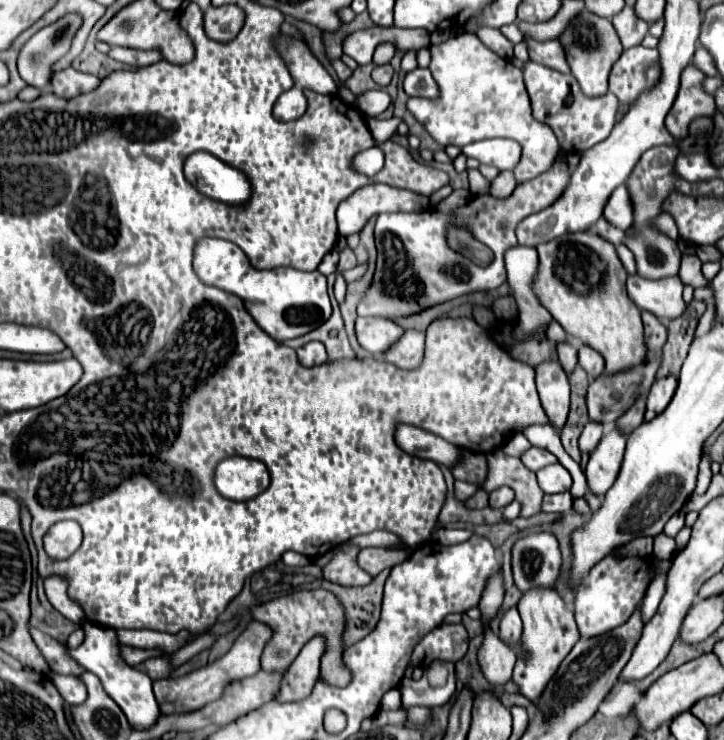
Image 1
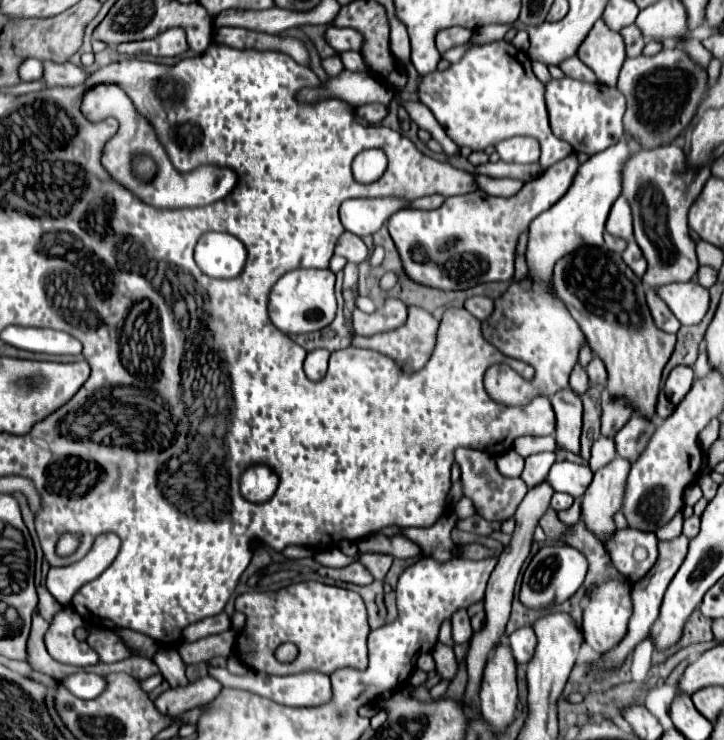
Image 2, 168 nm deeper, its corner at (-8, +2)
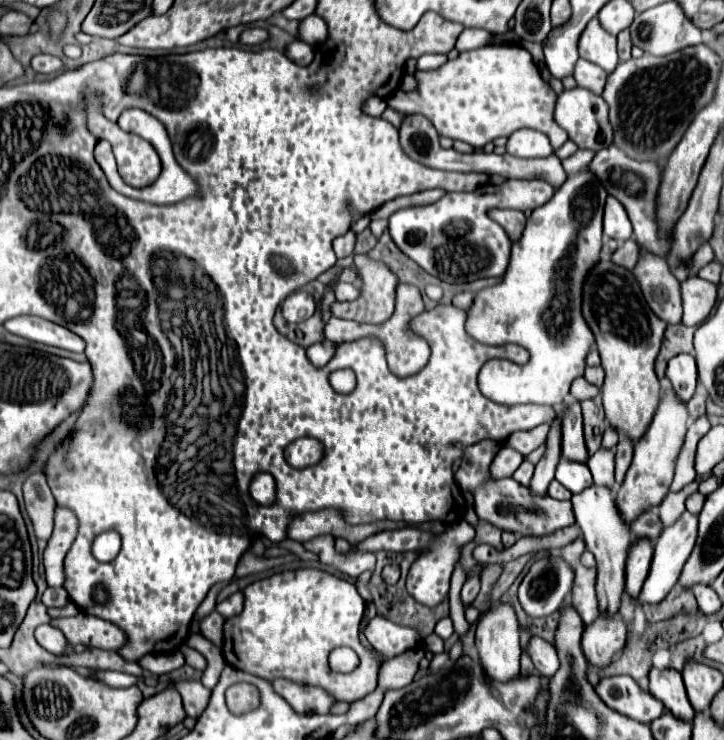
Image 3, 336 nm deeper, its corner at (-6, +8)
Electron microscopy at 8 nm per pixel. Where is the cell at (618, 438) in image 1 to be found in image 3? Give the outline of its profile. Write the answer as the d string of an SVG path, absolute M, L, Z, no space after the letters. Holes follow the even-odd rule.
M590 486L590 488L582 490L580 494L574 494L572 506L574 506L576 524L582 528L586 548L596 556L596 564L598 564L596 592L598 592L600 610L614 614L614 612L618 612L620 594L624 590L624 562L626 562L626 554L628 554L628 544L632 538L630 528L624 522L620 510L616 508L614 492L604 486Z

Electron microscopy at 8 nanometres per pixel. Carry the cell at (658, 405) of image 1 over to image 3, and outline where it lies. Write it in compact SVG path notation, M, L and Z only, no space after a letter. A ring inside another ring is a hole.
M678 354L668 362L666 368L666 378L672 384L674 394L682 400L688 402L696 390L696 362L694 356L690 354Z

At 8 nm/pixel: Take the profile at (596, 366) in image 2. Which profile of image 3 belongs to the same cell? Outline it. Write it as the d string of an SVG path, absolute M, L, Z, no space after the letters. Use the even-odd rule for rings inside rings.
M594 366L594 368L586 368L586 372L584 372L584 378L588 380L588 382L592 382L592 384L596 384L598 388L602 386L602 382L604 382L604 370L602 370L602 366Z

